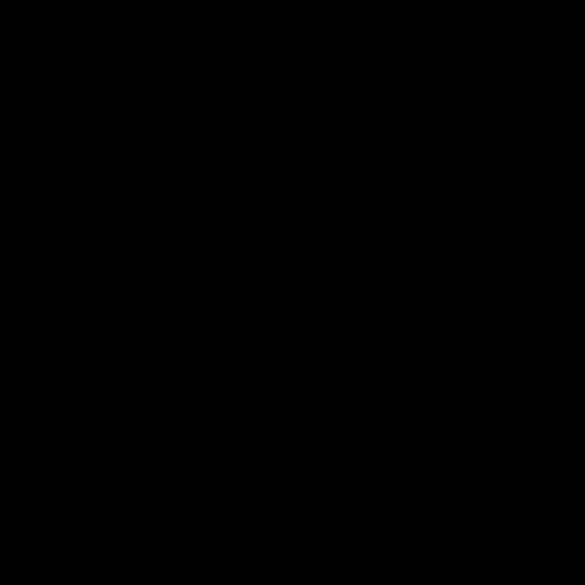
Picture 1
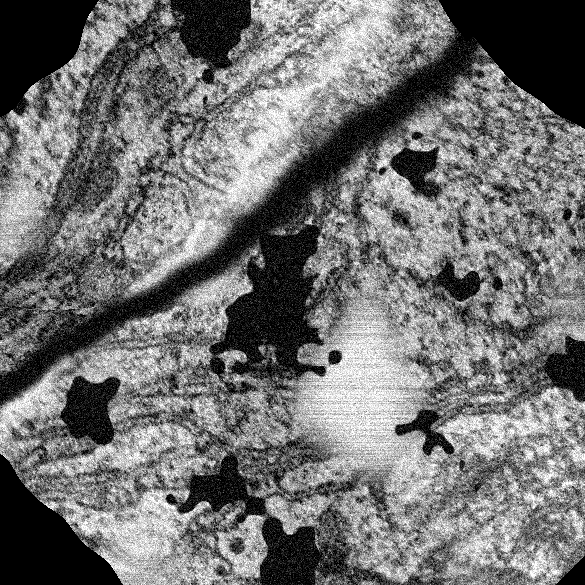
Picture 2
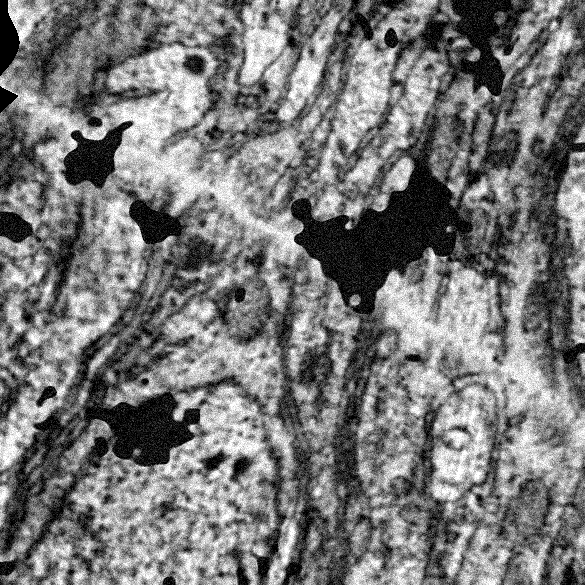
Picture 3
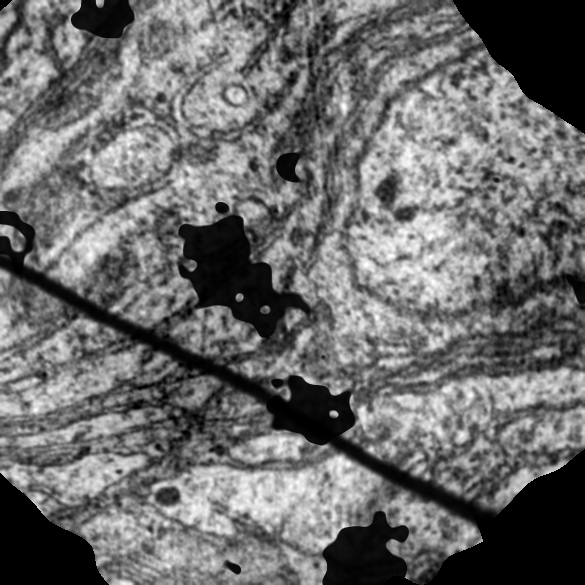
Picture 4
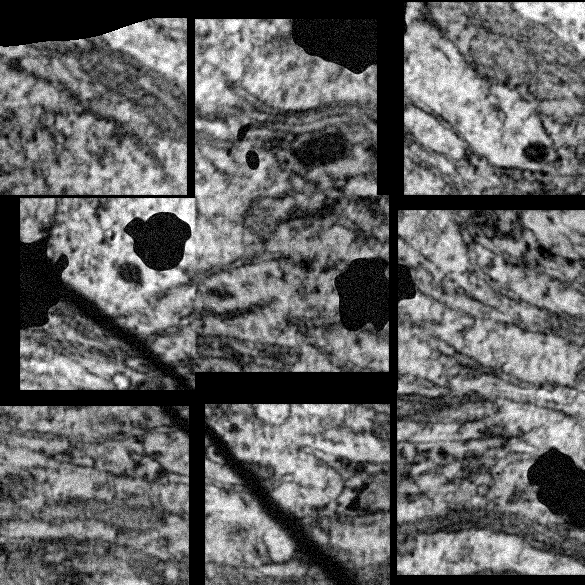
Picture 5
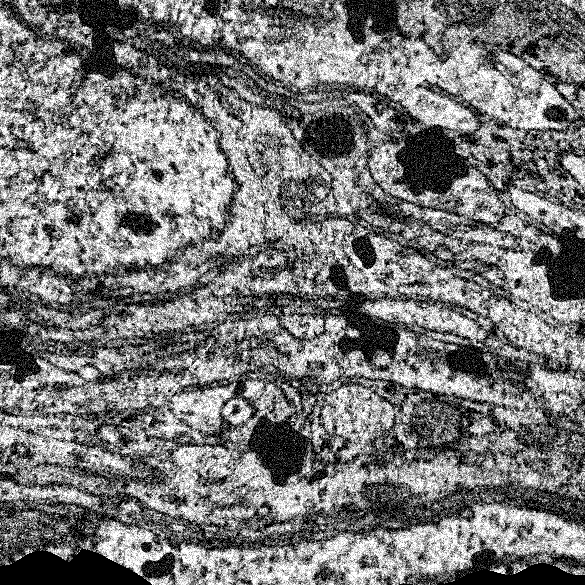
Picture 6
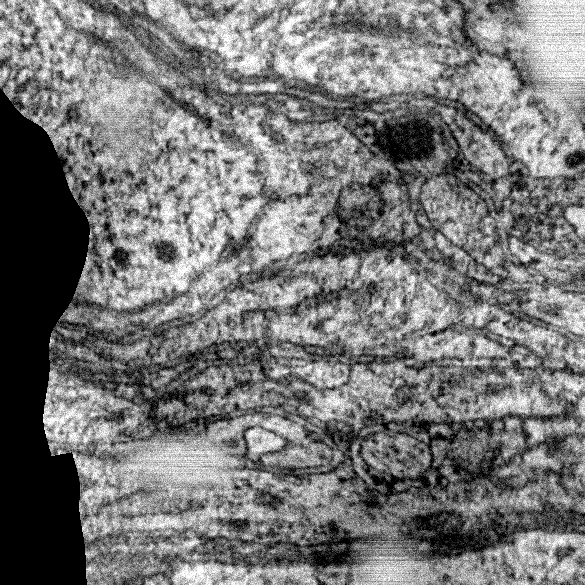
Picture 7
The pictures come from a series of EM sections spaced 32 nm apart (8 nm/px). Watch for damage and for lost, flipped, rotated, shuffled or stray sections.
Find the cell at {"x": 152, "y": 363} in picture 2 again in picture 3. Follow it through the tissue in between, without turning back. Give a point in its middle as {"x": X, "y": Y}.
{"x": 367, "y": 84}

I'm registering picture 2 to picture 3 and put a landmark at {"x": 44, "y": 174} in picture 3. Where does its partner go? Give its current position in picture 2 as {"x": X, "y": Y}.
{"x": 443, "y": 553}

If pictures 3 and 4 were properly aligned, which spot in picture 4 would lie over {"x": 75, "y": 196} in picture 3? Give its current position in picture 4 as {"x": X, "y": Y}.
{"x": 364, "y": 510}

